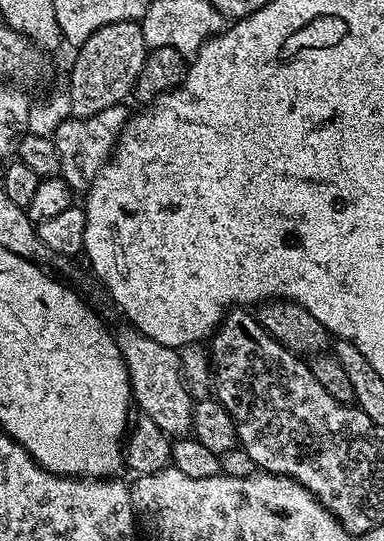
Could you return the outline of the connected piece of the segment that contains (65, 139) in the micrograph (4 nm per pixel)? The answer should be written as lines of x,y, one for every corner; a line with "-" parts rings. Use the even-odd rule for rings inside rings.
124,103
111,106
94,116
71,115
54,130
51,137
55,150
59,150
60,175
71,186
74,193
88,192
99,170
109,163
113,149
117,147
117,137
125,129
125,121
130,119
131,112
125,109

